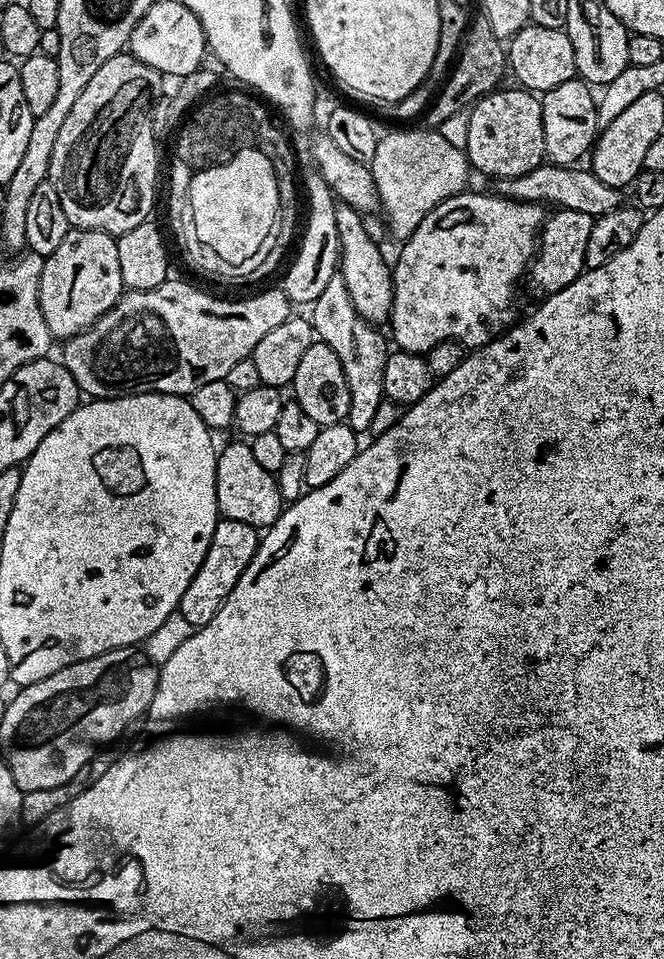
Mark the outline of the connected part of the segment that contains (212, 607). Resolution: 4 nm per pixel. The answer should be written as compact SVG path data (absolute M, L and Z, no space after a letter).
M217 519L214 538L210 538L210 550L206 550L206 558L202 558L202 566L198 566L198 574L194 574L190 586L186 586L186 594L182 594L182 602L178 609L182 618L190 622L192 629L206 626L206 622L210 622L210 618L218 614L230 590L234 590L238 578L242 578L242 570L250 566L259 544L260 536L257 529L251 528L246 522Z

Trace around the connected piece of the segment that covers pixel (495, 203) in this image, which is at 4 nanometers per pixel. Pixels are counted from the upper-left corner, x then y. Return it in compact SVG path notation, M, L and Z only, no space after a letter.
M465 190L456 196L451 196L446 202L442 202L434 210L430 210L430 214L426 214L426 218L422 218L422 222L418 226L418 230L414 230L414 234L410 234L410 238L403 241L400 257L397 258L396 264L392 268L392 314L390 317L390 329L392 328L391 339L396 339L395 347L402 352L418 352L427 354L438 342L443 340L456 340L463 344L465 349L481 348L484 344L490 343L491 340L497 340L499 336L504 335L505 331L517 323L516 316L516 283L525 279L526 273L532 263L532 257L538 251L538 237L540 229L544 227L546 212L539 204L531 204L530 202L518 202L517 200L507 200L504 196L489 194L484 192L472 192L473 190Z

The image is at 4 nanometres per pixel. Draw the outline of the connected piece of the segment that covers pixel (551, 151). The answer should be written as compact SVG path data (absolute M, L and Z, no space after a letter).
M579 78L562 82L562 86L554 86L554 90L543 93L542 134L544 135L544 155L553 164L575 165L589 155L598 135L596 118L597 97L592 96L593 89Z

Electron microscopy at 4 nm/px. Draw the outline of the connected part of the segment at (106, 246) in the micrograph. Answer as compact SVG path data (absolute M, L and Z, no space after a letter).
M72 228L58 250L44 257L40 279L40 309L46 326L57 341L69 340L89 328L99 316L106 314L124 295L122 266L118 266L116 237L109 232L89 228Z

